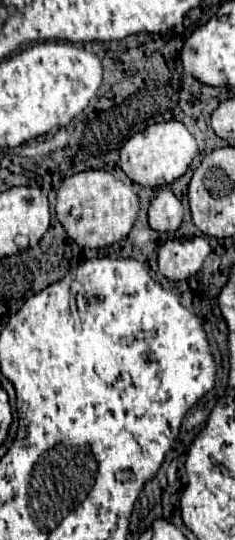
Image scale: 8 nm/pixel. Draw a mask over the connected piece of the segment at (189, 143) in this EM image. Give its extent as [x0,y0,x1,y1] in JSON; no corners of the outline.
[120,120,198,186]

